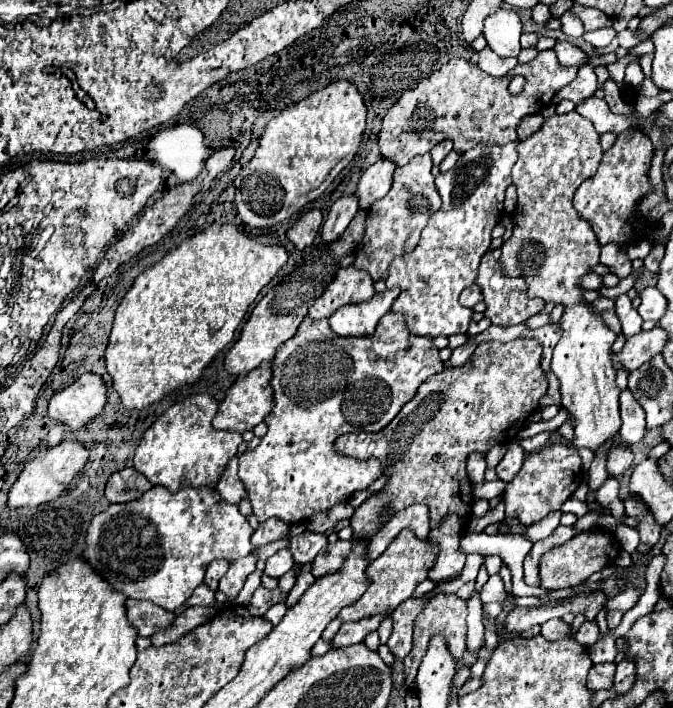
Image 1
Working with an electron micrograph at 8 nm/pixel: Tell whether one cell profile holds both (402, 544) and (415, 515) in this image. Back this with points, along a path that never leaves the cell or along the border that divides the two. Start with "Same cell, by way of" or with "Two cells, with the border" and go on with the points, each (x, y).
Two cells, with the border (369, 563), (375, 561), (389, 547), (393, 539), (405, 529), (411, 531), (417, 539), (427, 540)

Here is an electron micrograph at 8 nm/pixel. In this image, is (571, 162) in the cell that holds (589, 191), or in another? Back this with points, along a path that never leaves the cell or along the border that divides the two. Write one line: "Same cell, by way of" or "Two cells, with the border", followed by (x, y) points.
Two cells, with the border (594, 231), (589, 221), (583, 219), (577, 213), (574, 206), (574, 196), (581, 183), (584, 183), (589, 177), (594, 177), (604, 152)

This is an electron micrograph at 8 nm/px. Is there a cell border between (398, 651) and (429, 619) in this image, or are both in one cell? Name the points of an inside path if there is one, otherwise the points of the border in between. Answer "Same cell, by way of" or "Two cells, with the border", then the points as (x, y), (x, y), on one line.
Two cells, with the border (402, 660), (411, 652), (413, 646), (415, 619), (417, 619), (422, 610), (425, 609), (429, 601), (434, 597)

